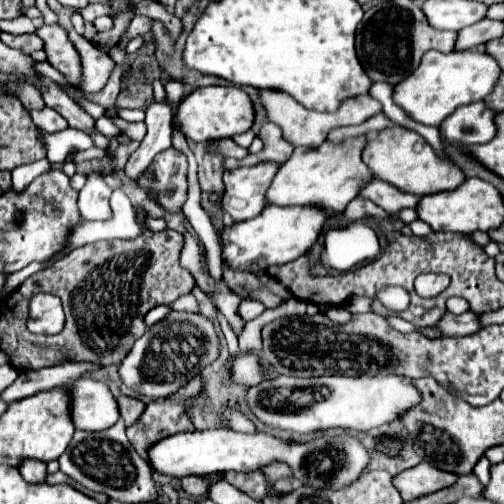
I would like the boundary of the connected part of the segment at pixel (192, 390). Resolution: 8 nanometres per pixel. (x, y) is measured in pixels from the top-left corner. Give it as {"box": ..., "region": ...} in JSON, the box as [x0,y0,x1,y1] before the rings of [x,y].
{"box":[128,377,202,463],"region":[[[194,377],[184,389],[180,389],[176,395],[172,395],[174,399],[166,399],[160,403],[148,403],[142,417],[132,427],[128,427],[130,443],[136,451],[140,451],[140,457],[144,457],[146,463],[148,463],[148,449],[156,441],[168,437],[172,433],[194,429],[184,413],[182,399],[196,397],[200,393],[200,389],[202,389],[200,377]]]}

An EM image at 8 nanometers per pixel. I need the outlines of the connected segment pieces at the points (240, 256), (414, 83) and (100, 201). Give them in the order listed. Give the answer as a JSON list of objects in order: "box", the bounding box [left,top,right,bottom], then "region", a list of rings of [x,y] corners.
[{"box":[222,205,328,269],"region":[[[268,205],[258,217],[240,221],[230,229],[224,229],[222,241],[224,251],[222,257],[232,269],[268,269],[270,265],[284,265],[294,261],[296,257],[302,257],[310,247],[316,243],[318,235],[324,229],[324,223],[328,219],[328,213],[324,209],[308,209],[300,205],[290,207],[278,207]]]},{"box":[394,51,502,127],"region":[[[428,51],[420,67],[394,87],[394,101],[416,121],[438,127],[460,105],[482,101],[492,93],[502,69],[494,57],[482,51]]]},{"box":[78,171,112,221],"region":[[[90,171],[88,183],[80,191],[78,207],[82,213],[82,219],[86,221],[106,221],[112,217],[112,209],[108,205],[112,189],[102,181],[98,171]]]}]

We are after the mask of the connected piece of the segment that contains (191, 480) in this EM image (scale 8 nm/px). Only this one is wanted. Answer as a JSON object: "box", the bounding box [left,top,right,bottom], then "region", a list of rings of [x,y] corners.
{"box":[180,475,212,497],"region":[[[192,475],[192,477],[184,477],[180,479],[180,489],[186,491],[188,495],[192,497],[208,497],[208,489],[210,489],[212,481],[204,479],[204,477],[198,477],[198,475]]]}

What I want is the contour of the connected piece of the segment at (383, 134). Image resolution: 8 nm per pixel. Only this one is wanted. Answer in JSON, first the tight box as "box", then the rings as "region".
{"box":[362,125,466,195],"region":[[[398,125],[372,135],[370,143],[366,145],[362,153],[362,159],[378,179],[392,183],[394,187],[406,193],[434,195],[442,191],[452,191],[458,185],[462,185],[466,179],[464,173],[460,173],[460,169],[452,165],[452,161],[440,159],[436,155],[436,151],[428,145],[428,141],[424,141],[424,137],[420,137],[418,133],[410,129],[398,127]]]}

